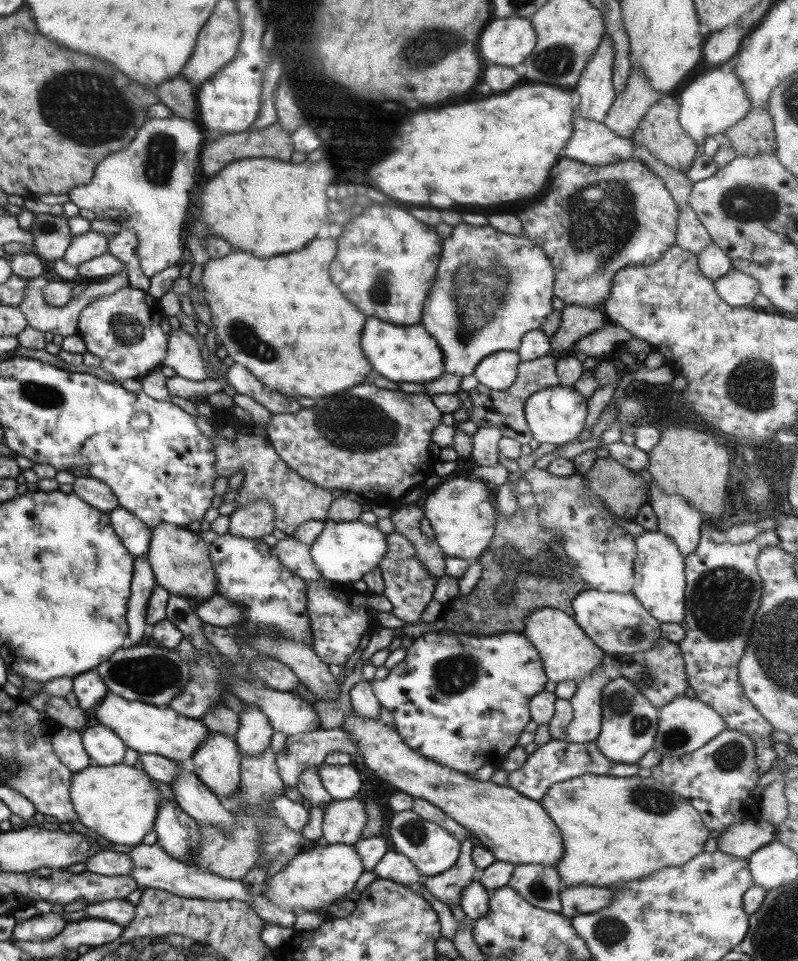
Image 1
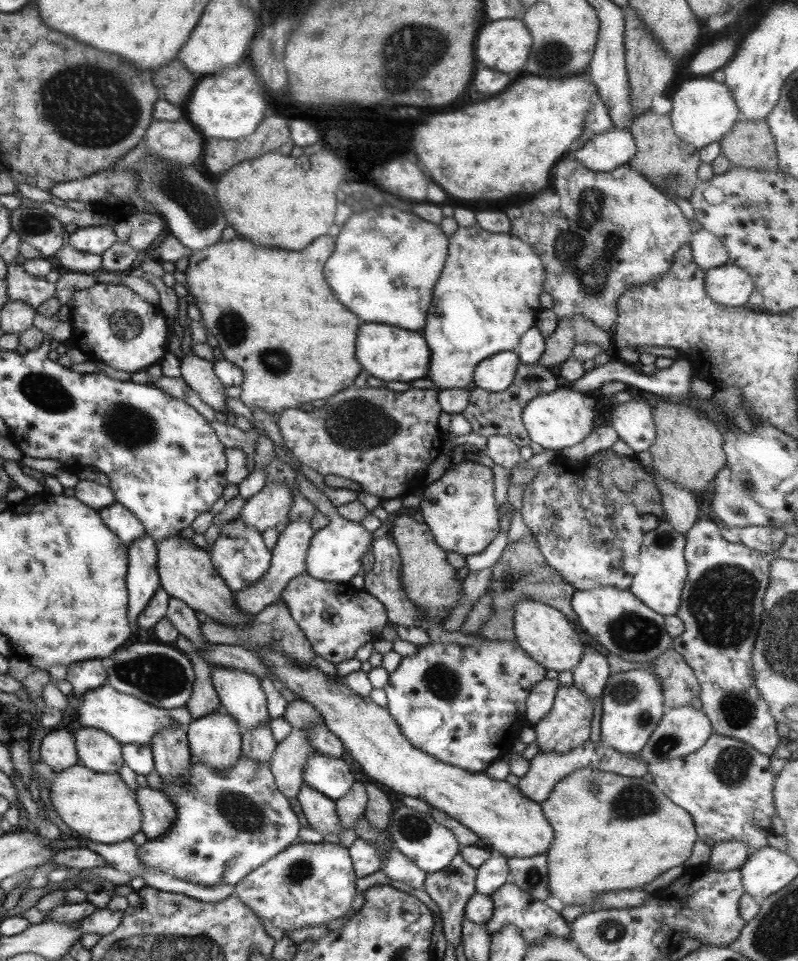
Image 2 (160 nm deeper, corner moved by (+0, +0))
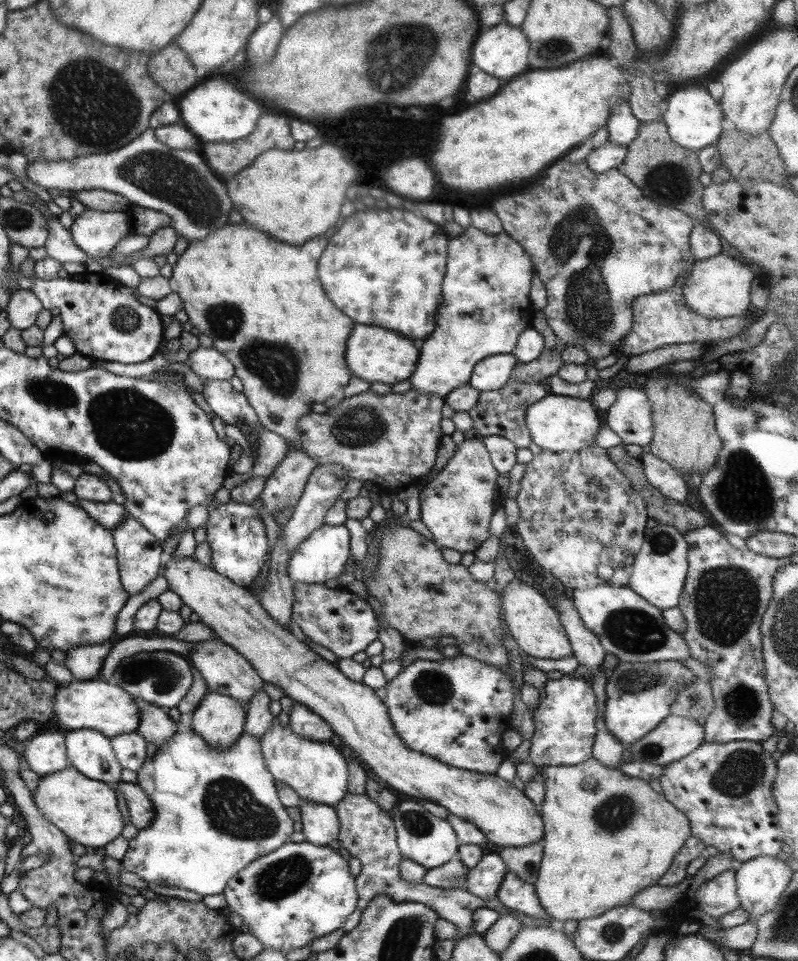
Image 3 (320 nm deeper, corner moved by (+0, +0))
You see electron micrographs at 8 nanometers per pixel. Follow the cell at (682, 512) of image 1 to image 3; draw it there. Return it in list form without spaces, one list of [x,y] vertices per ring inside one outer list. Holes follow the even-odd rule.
[[[650,452],[643,453],[639,457],[642,462],[642,469],[645,475],[645,480],[656,488],[663,496],[671,500],[685,501],[687,496],[688,481],[681,476],[672,466],[667,462],[657,459]]]

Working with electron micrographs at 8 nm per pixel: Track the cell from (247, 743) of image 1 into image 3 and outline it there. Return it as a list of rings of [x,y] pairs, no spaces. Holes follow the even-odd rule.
[[[216,636],[205,639],[203,642],[193,643],[193,650],[186,660],[191,668],[195,668],[199,676],[203,678],[207,690],[213,690],[217,694],[223,694],[223,696],[239,701],[244,709],[249,706],[248,700],[251,696],[257,694],[262,688],[263,681],[249,662],[233,650],[233,647],[223,644]]]

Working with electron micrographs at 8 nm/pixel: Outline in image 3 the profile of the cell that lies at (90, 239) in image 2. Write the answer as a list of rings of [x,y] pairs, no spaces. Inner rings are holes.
[[[85,208],[73,219],[68,232],[75,246],[87,256],[103,258],[130,234],[127,222],[127,212],[99,212]]]

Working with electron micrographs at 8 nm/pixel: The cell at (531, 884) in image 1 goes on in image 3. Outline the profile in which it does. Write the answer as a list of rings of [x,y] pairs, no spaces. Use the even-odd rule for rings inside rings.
[[[537,841],[525,846],[503,847],[498,853],[505,864],[506,872],[515,873],[526,883],[534,884],[542,857],[542,843]]]

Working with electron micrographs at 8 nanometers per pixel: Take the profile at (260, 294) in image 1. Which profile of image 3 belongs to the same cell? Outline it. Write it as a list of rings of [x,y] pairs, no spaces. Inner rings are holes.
[[[227,222],[219,230],[207,234],[205,238],[190,242],[172,265],[169,278],[173,284],[175,294],[181,299],[183,310],[193,328],[193,332],[205,334],[205,336],[211,338],[212,347],[232,364],[234,375],[242,382],[241,393],[245,395],[249,406],[255,411],[261,426],[269,432],[278,434],[281,438],[284,438],[287,445],[293,445],[295,448],[299,448],[299,440],[297,440],[299,419],[312,412],[311,405],[315,404],[315,402],[323,403],[330,396],[340,395],[342,388],[352,377],[349,370],[345,368],[343,352],[345,352],[345,340],[347,340],[347,334],[351,332],[353,322],[345,314],[341,314],[339,310],[333,308],[333,304],[325,298],[323,288],[321,288],[319,280],[317,280],[317,260],[319,260],[319,254],[323,252],[325,246],[327,246],[327,242],[325,242],[323,236],[309,238],[304,244],[295,246],[277,242],[277,240],[273,240],[271,236],[267,236],[267,234],[263,234],[259,230],[249,228],[245,222],[241,222],[241,224],[229,224]]]

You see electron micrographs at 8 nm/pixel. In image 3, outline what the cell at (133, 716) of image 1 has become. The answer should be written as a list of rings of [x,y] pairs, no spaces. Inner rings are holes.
[[[75,679],[69,684],[57,686],[55,696],[52,697],[53,718],[55,718],[61,728],[65,728],[66,732],[80,729],[95,730],[109,738],[119,733],[137,730],[137,726],[139,726],[139,711],[137,711],[137,705],[135,705],[132,698],[133,696],[125,693],[121,688],[100,679],[85,679],[81,680],[81,682]]]

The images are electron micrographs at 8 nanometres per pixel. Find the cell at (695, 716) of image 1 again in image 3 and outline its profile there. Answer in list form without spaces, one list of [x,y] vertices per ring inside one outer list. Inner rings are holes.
[[[669,714],[659,725],[628,747],[629,760],[667,765],[687,756],[703,743],[704,728],[693,721]]]

